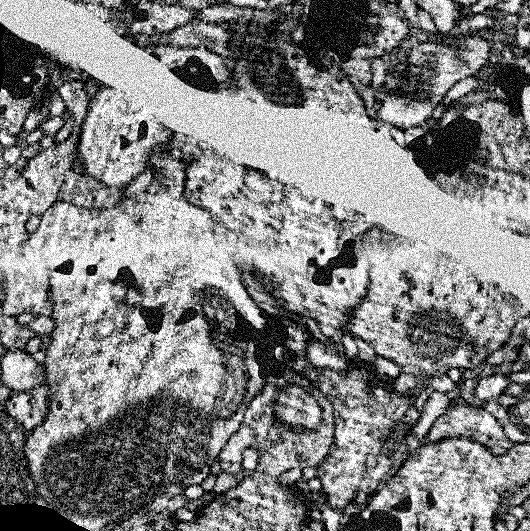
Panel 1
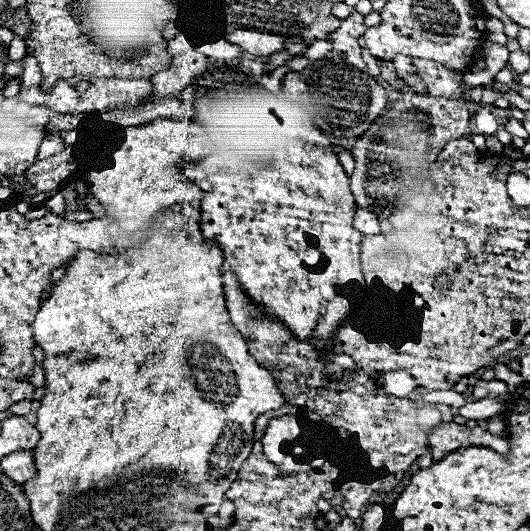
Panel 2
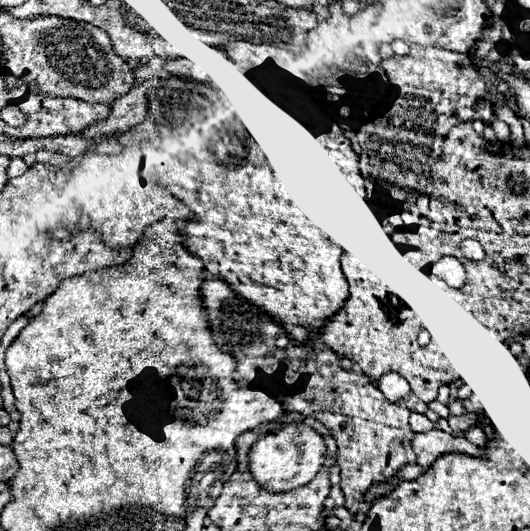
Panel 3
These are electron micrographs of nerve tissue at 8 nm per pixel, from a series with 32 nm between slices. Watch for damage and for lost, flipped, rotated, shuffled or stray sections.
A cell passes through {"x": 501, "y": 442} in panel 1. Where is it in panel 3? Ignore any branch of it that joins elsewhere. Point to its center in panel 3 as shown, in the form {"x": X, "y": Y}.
{"x": 429, "y": 447}

